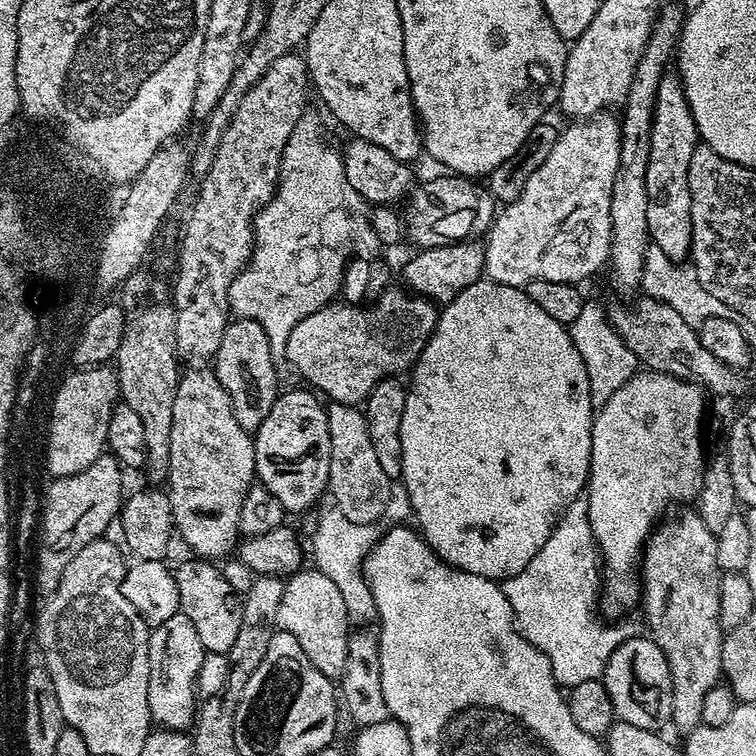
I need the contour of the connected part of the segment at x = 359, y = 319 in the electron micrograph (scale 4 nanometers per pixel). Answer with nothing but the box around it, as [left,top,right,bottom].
[282,287,437,405]

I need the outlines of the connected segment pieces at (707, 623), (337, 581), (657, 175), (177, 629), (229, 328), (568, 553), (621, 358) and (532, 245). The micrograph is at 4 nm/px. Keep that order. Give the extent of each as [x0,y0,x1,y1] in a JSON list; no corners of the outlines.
[[642,511,726,734],[312,479,412,626],[646,74,698,261],[148,611,205,730],[214,318,277,430],[502,498,638,690],[568,300,639,408],[484,110,620,288]]

